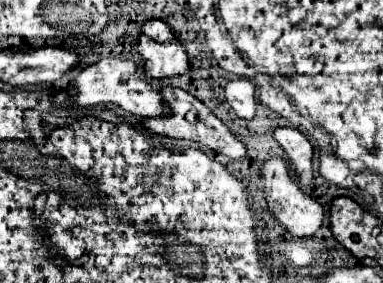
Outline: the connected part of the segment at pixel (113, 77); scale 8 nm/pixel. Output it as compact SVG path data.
M107 57L99 59L97 63L81 69L77 79L73 81L73 97L71 101L77 107L87 107L87 105L99 105L99 103L115 103L123 107L125 111L141 117L155 117L167 113L163 107L163 101L159 99L157 89L153 89L145 79L137 77L135 73L135 63L133 61L121 61L117 57Z

